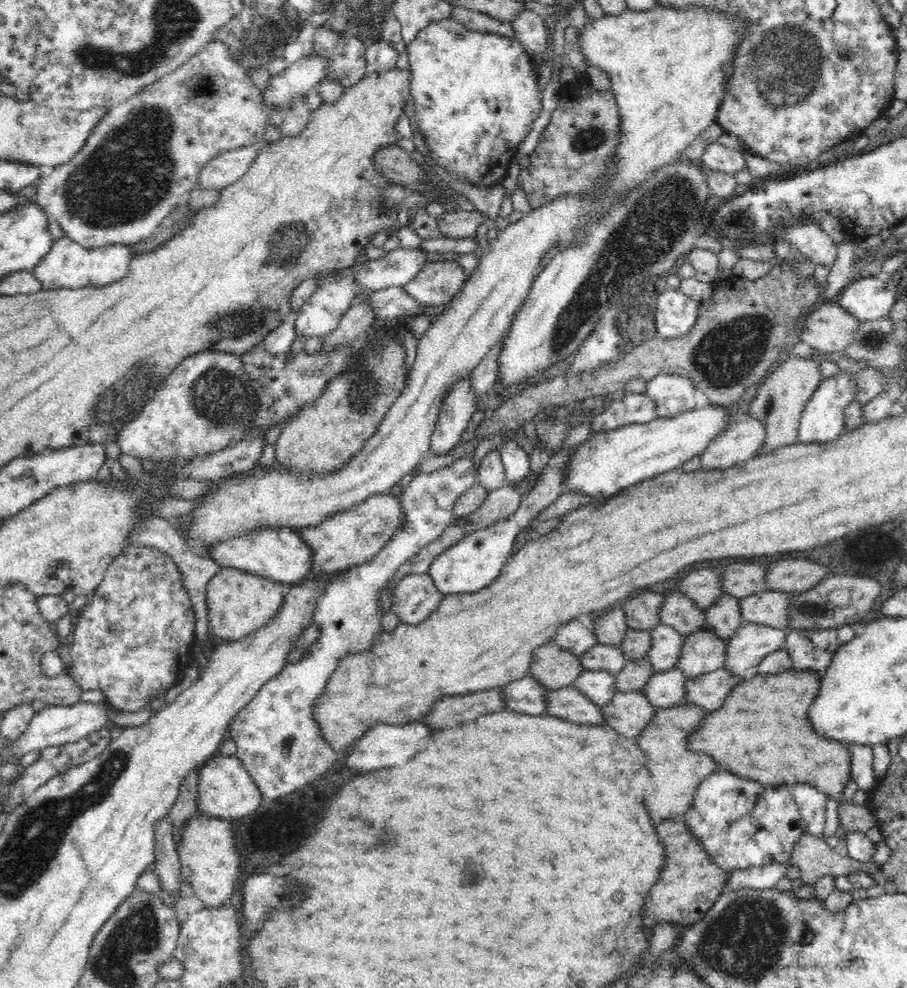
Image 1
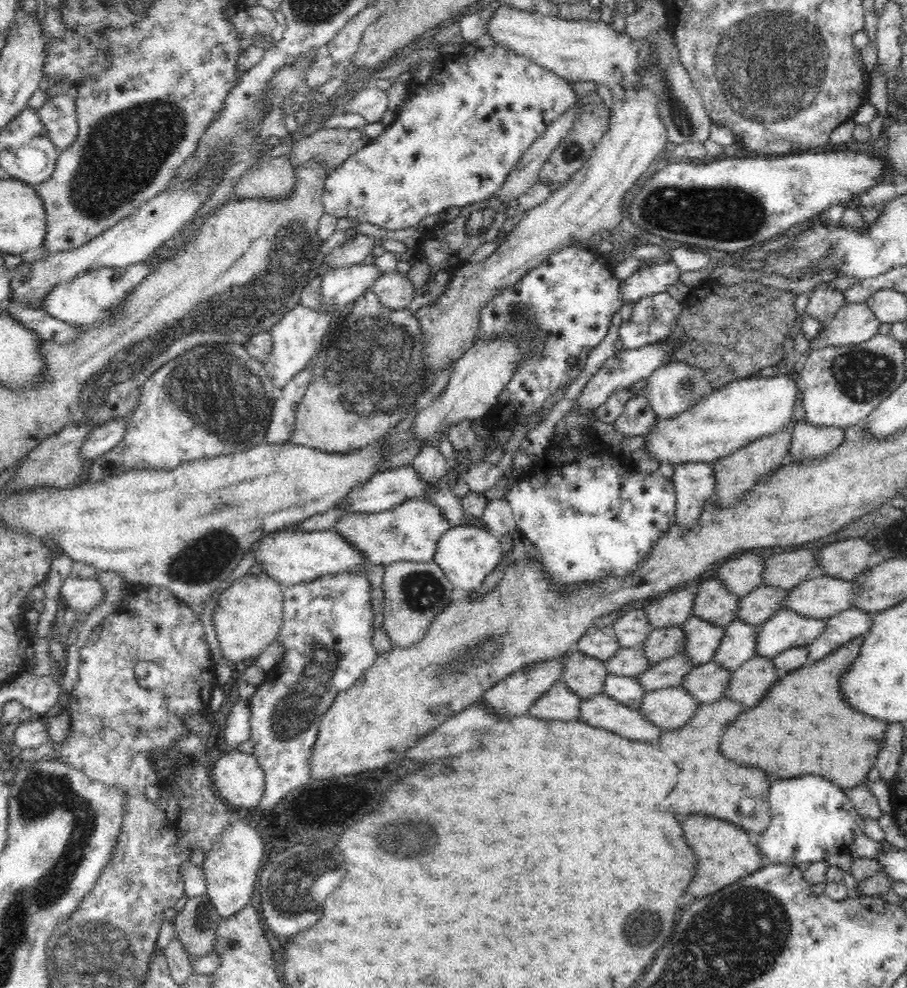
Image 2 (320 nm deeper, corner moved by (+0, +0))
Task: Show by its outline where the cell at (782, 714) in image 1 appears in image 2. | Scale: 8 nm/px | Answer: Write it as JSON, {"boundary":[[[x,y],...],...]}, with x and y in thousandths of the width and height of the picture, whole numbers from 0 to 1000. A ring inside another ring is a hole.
{"boundary":[[[950,642],[939,650],[928,652],[927,656],[906,668],[863,682],[861,687],[845,700],[842,709],[834,717],[820,721],[800,739],[796,749],[798,765],[820,775],[836,775],[847,783],[856,783],[860,787],[889,785],[889,783],[908,785],[911,789],[917,790],[931,801],[955,791],[960,777],[966,773],[966,765],[972,757],[972,751],[977,747],[979,733],[939,719],[937,713],[931,709],[931,702],[926,700],[926,688],[946,667],[955,645],[956,642]]]}

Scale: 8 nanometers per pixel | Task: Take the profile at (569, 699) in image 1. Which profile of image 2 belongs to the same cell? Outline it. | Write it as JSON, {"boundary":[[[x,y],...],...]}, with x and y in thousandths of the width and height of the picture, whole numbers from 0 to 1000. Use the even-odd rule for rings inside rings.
{"boundary":[[[666,700],[642,709],[639,728],[650,735],[666,737],[703,751],[727,751],[730,743],[728,736],[714,730],[706,718],[695,717]]]}

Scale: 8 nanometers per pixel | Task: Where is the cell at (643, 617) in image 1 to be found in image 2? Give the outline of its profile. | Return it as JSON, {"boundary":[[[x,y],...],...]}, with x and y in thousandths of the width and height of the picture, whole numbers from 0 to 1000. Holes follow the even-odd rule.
{"boundary":[[[761,597],[739,598],[710,614],[719,636],[752,635],[764,622],[767,601]]]}

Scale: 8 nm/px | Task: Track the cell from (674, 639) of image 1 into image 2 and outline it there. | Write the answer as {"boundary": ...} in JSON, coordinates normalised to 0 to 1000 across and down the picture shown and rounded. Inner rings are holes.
{"boundary":[[[764,621],[754,630],[752,637],[756,639],[754,664],[759,664],[765,674],[788,668],[799,635],[783,631]]]}

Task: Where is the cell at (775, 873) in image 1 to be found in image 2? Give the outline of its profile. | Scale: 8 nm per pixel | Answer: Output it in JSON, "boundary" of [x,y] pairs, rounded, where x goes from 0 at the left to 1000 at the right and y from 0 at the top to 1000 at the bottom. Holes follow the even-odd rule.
{"boundary":[[[882,785],[869,787],[851,794],[848,806],[849,834],[834,849],[834,857],[838,859],[840,868],[846,874],[879,876],[882,872],[904,872],[917,864],[934,862],[942,848],[950,844],[954,828],[942,819],[942,814],[933,807],[933,803],[915,789],[906,789],[904,785]]]}

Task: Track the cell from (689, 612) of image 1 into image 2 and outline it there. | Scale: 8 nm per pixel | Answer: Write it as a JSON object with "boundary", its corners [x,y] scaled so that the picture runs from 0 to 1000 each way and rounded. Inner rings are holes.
{"boundary":[[[787,583],[771,594],[763,619],[783,631],[802,635],[814,623],[814,609],[814,603]]]}

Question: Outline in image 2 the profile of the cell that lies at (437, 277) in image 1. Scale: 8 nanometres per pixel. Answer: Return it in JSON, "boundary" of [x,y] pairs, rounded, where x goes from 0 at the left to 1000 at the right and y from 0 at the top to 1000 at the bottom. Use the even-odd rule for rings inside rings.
{"boundary":[[[438,273],[421,276],[410,288],[421,309],[432,314],[448,313],[456,301],[456,287]]]}

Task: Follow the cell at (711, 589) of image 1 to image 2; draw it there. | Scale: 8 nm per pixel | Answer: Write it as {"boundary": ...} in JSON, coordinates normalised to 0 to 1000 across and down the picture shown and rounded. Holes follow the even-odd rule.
{"boundary":[[[818,561],[789,575],[789,585],[814,605],[841,592],[842,566],[838,561]]]}

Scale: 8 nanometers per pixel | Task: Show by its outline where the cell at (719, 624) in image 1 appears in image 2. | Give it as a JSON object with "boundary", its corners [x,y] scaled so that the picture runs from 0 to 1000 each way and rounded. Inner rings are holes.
{"boundary":[[[839,592],[825,602],[815,605],[811,627],[840,634],[858,617],[862,616],[864,605],[869,601],[867,597]]]}

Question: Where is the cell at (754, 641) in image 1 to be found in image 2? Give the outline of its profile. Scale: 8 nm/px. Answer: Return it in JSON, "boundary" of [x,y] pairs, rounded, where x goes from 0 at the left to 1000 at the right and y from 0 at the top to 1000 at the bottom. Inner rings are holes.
{"boundary":[[[862,615],[839,635],[834,648],[835,665],[853,667],[860,660],[893,652],[913,636],[912,627],[886,624]]]}

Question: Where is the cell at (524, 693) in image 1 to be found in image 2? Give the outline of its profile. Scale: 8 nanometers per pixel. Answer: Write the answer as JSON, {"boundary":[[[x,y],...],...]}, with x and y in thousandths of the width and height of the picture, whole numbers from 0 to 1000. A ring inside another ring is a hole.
{"boundary":[[[622,689],[611,692],[600,704],[595,704],[584,716],[582,723],[598,729],[639,728],[639,713],[643,706],[633,702]]]}

